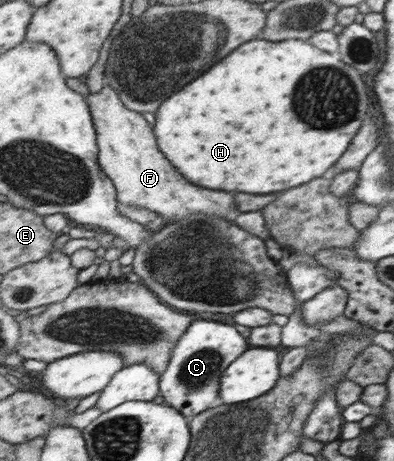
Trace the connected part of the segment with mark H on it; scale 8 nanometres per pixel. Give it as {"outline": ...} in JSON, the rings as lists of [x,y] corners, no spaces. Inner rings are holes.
{"outline":[[[255,40],[239,46],[235,54],[227,54],[203,78],[191,80],[191,86],[183,86],[183,90],[171,94],[155,112],[153,126],[155,138],[159,138],[159,150],[167,154],[171,166],[187,182],[209,190],[271,194],[305,184],[333,166],[365,120],[365,110],[365,86],[355,68],[343,63],[337,52],[318,50],[307,40]]]}

